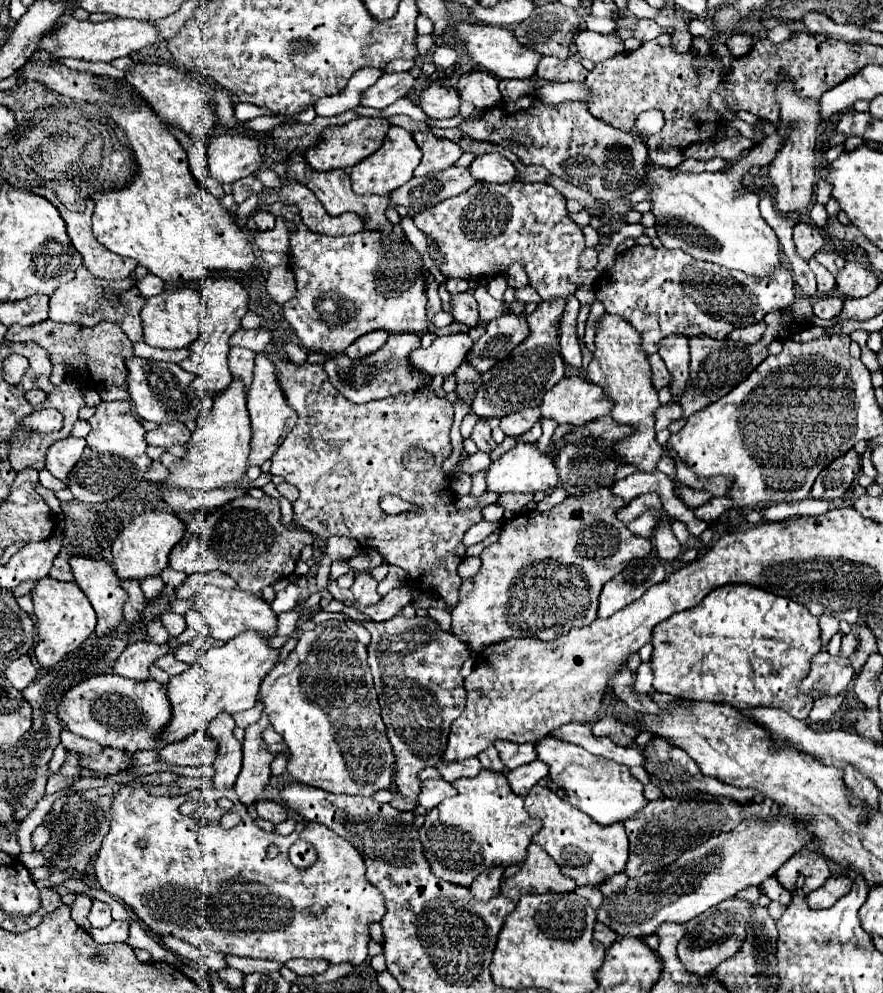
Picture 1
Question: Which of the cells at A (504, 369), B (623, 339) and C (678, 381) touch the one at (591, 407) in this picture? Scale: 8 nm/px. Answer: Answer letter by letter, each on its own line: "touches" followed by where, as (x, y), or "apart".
A: touches (551, 388)
B: touches (603, 391)
C: apart

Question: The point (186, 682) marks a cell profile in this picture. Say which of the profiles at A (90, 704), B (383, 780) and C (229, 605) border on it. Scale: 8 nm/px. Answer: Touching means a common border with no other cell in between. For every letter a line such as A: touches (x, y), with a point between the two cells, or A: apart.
A: touches (167, 720)
B: touches (263, 680)
C: touches (246, 631)

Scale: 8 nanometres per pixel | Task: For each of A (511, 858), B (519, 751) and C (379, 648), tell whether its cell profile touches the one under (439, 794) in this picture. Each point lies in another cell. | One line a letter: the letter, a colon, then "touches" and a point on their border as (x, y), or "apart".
A: touches (446, 797)
B: apart
C: touches (420, 790)

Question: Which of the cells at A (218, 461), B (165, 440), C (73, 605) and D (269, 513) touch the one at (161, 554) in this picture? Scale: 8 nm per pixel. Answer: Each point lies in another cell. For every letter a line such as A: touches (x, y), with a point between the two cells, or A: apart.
A: touches (156, 510)
B: apart
C: apart
D: touches (179, 540)

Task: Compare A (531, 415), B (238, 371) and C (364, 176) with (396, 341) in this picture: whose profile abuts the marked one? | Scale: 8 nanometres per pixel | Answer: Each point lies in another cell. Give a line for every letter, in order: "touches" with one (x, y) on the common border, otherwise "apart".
A: apart
B: apart
C: apart

